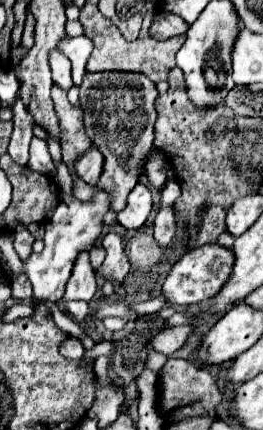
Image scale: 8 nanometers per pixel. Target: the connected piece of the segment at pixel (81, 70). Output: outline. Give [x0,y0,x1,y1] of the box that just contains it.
[59,35,93,85]

